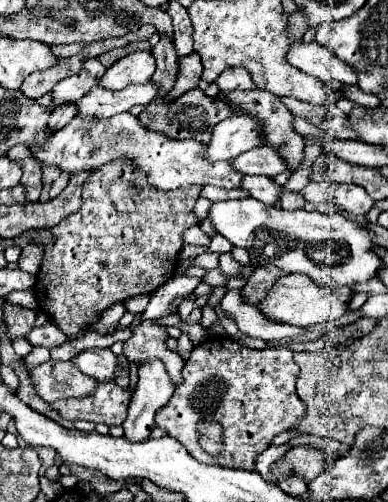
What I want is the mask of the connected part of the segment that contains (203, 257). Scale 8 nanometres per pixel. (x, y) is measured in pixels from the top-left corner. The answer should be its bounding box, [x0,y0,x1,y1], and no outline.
[193,252,219,270]

